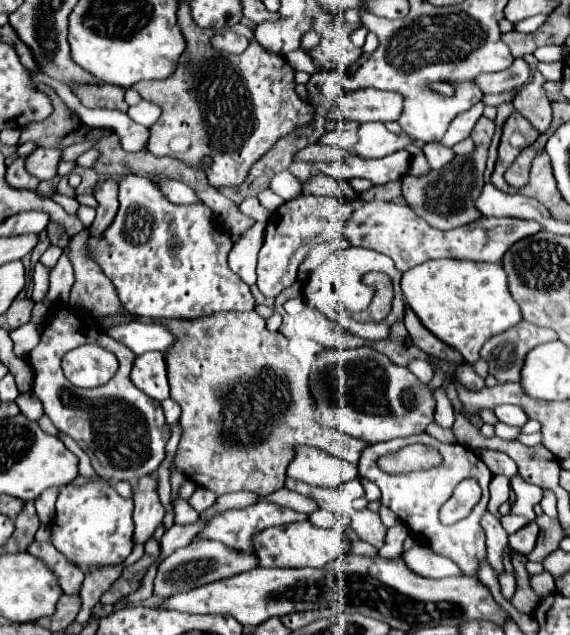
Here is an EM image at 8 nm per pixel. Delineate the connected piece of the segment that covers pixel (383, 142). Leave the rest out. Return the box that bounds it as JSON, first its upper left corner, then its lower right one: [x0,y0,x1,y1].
[349,122,413,158]

